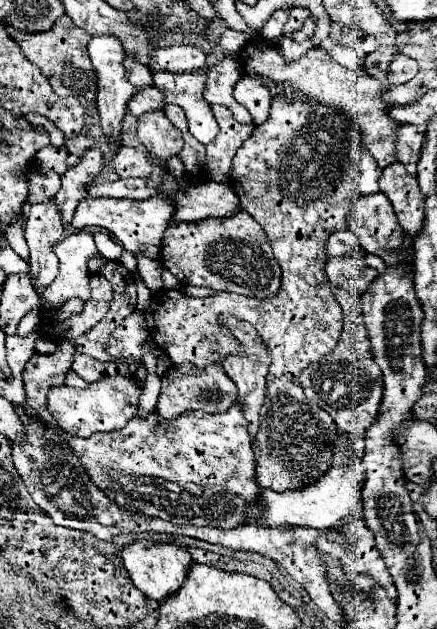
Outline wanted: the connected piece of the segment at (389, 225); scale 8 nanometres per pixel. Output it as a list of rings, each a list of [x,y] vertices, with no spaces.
[[[373,194],[373,196],[359,196],[353,202],[353,210],[351,210],[351,220],[349,220],[349,230],[353,230],[359,238],[359,242],[363,244],[363,248],[369,254],[377,254],[379,258],[383,258],[386,266],[391,268],[399,268],[401,270],[414,271],[413,265],[413,245],[411,244],[407,249],[407,258],[395,250],[402,247],[403,244],[403,230],[397,222],[397,214],[393,212],[393,206],[389,202],[389,198],[385,194]]]

